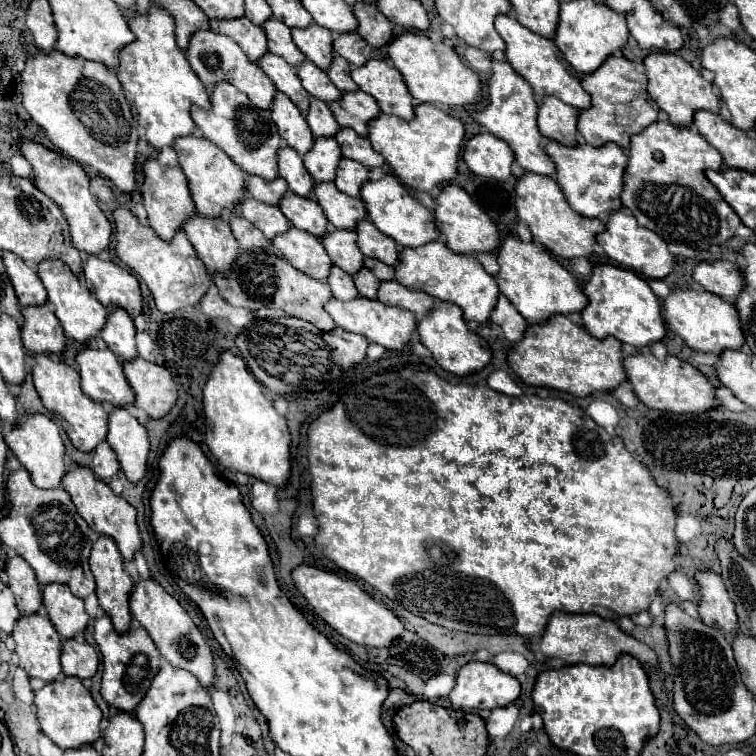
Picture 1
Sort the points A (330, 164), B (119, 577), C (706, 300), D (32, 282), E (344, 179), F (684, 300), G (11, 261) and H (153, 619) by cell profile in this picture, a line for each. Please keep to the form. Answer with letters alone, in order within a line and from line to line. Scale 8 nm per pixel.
A
B
C F
D G
E
H

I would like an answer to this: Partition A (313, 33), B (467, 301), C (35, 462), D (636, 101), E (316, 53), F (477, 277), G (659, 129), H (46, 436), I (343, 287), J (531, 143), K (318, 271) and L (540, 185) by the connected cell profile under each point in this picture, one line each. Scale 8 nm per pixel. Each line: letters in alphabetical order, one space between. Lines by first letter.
A E
B F
C H
D
G
I
J
K
L

